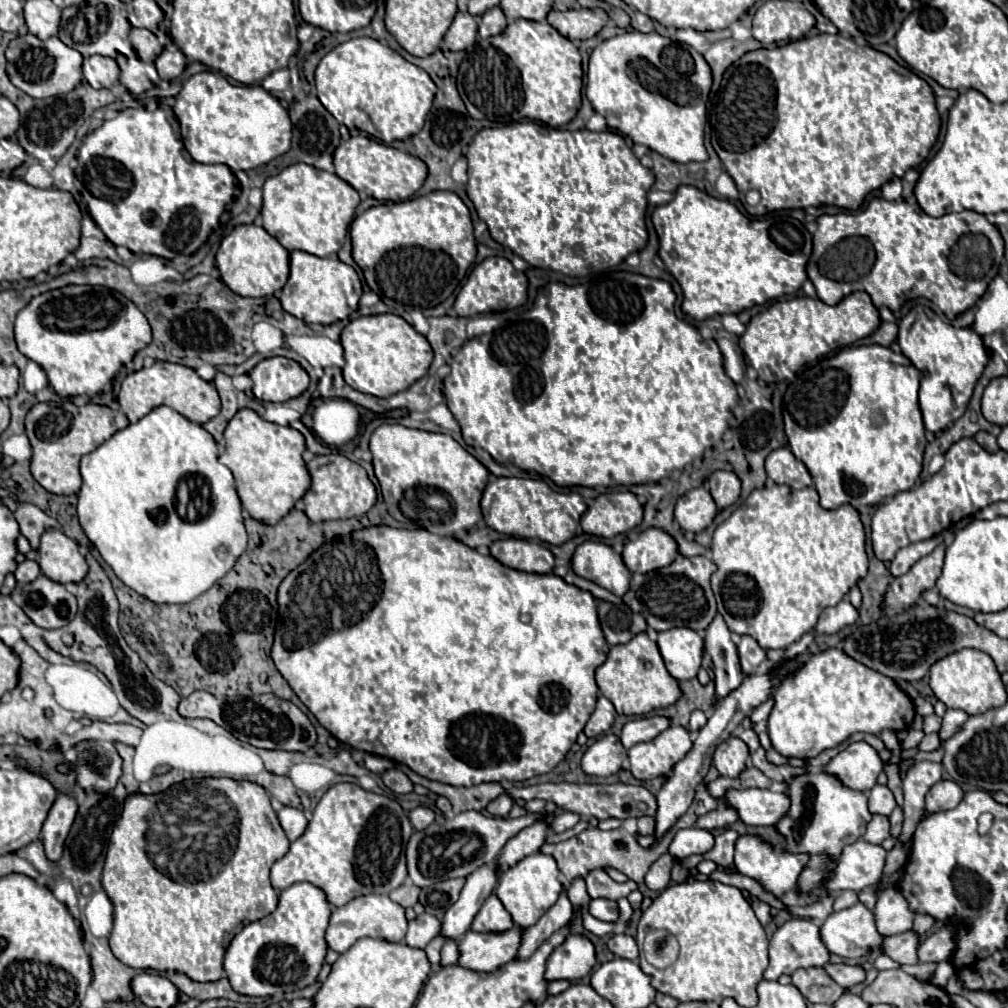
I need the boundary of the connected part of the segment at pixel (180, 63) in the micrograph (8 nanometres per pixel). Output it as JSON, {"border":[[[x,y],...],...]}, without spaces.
{"border":[[[170,43],[164,47],[162,54],[158,56],[158,60],[154,64],[156,64],[156,70],[162,80],[172,80],[184,72],[186,56],[174,43]]]}

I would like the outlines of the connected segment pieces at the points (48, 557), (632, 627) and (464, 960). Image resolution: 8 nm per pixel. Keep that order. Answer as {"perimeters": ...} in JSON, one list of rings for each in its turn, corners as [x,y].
{"perimeters":[[[[62,530],[44,532],[38,554],[42,572],[54,582],[80,582],[88,572],[88,564],[80,554],[76,540],[68,538]]],[[[598,598],[598,616],[604,630],[604,636],[610,646],[626,644],[634,638],[634,634],[646,630],[646,620],[642,616],[632,614],[626,604],[612,604]]],[[[520,930],[492,934],[492,932],[466,932],[458,942],[458,966],[476,972],[494,972],[502,964],[516,958],[520,944]]]]}

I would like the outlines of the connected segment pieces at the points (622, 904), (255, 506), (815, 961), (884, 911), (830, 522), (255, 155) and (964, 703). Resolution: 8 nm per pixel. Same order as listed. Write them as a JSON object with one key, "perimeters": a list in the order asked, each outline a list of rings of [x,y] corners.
{"perimeters":[[[[627,898],[619,899],[617,904],[619,910],[619,920],[616,923],[616,934],[625,931],[625,924],[631,918],[634,912]]],[[[242,408],[228,422],[224,442],[226,448],[220,456],[220,462],[226,464],[234,474],[242,506],[254,520],[278,524],[310,488],[310,474],[302,460],[306,450],[304,436],[290,426],[272,424],[254,410]]],[[[792,918],[774,932],[768,954],[770,966],[764,972],[766,980],[778,980],[782,974],[792,974],[798,968],[824,966],[828,962],[818,926],[802,918]]],[[[888,888],[878,896],[878,902],[874,906],[874,918],[876,928],[882,936],[894,936],[912,928],[914,912],[910,912],[906,898],[896,888]]],[[[774,484],[772,488],[762,488],[762,490],[754,490],[734,512],[732,516],[722,522],[716,532],[714,532],[714,538],[712,538],[712,560],[714,564],[718,566],[718,570],[712,574],[712,590],[714,590],[714,596],[716,596],[716,602],[718,602],[718,612],[724,616],[728,628],[736,634],[750,634],[762,648],[788,648],[790,644],[798,642],[808,630],[812,630],[818,622],[818,616],[820,612],[826,608],[826,606],[834,606],[838,604],[844,594],[860,580],[866,576],[866,570],[868,570],[869,559],[866,558],[866,532],[864,532],[864,526],[860,522],[860,516],[858,512],[850,506],[850,504],[844,504],[836,510],[824,510],[820,504],[818,504],[818,492],[814,486],[808,486],[808,488],[802,488],[802,490],[794,490],[790,486],[778,486]]],[[[200,72],[188,78],[176,96],[174,114],[180,120],[188,154],[202,164],[226,164],[234,172],[250,170],[290,150],[292,124],[278,98],[258,84],[234,86],[220,72]]],[[[964,648],[960,652],[954,652],[940,662],[936,662],[930,668],[930,688],[938,700],[942,700],[948,708],[960,708],[968,716],[982,714],[986,710],[998,708],[1006,702],[1006,688],[1000,678],[1000,672],[996,670],[994,660],[984,654],[970,648]]]]}

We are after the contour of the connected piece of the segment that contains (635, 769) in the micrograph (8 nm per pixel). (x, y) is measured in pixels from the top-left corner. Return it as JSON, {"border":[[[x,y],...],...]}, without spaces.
{"border":[[[670,726],[650,742],[640,742],[628,750],[630,772],[638,780],[652,780],[668,774],[692,748],[686,728]]]}

